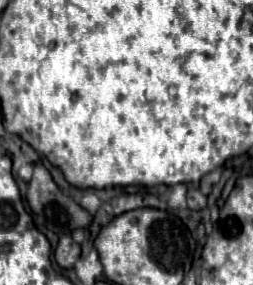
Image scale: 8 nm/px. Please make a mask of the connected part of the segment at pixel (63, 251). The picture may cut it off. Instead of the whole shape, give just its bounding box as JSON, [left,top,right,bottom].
[56,235,80,269]

